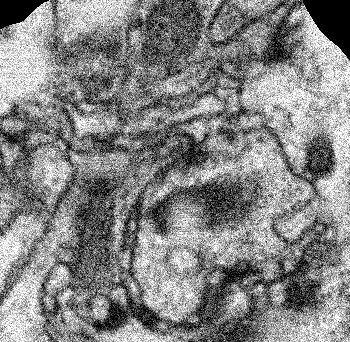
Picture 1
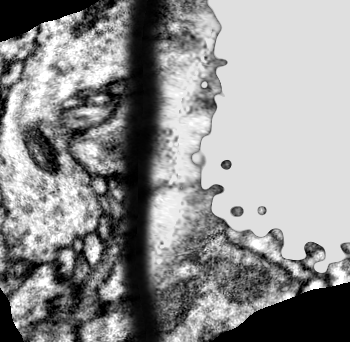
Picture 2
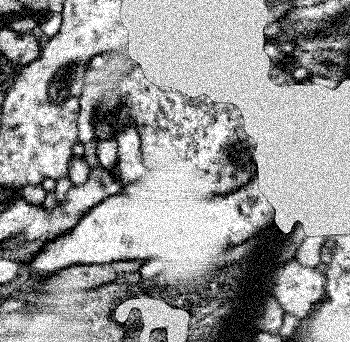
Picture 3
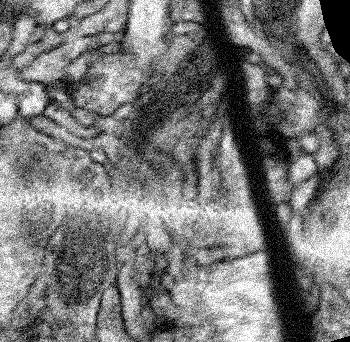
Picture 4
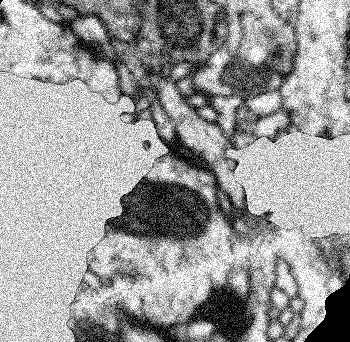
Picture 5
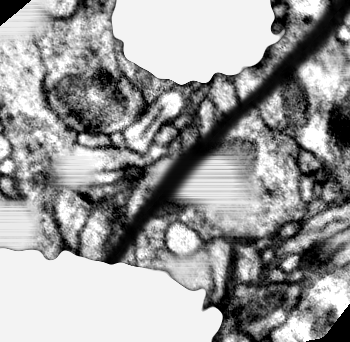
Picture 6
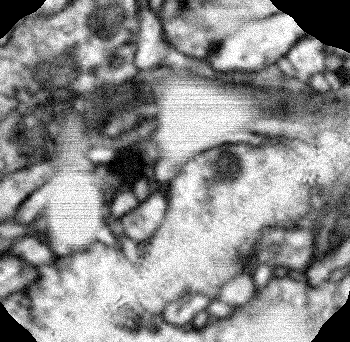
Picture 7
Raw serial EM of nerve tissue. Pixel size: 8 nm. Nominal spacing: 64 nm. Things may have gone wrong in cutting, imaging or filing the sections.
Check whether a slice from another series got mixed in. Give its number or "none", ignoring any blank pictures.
none

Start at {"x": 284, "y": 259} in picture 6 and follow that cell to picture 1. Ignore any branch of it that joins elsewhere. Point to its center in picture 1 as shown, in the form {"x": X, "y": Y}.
{"x": 277, "y": 296}

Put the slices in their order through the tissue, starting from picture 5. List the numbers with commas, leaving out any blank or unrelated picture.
5, 6, 1, 4, 7, 2, 3

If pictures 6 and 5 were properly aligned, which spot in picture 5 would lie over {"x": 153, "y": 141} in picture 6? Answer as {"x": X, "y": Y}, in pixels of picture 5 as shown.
{"x": 211, "y": 112}

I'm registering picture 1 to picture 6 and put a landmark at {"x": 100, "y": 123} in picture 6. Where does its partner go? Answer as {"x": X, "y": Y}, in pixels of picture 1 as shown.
{"x": 99, "y": 92}

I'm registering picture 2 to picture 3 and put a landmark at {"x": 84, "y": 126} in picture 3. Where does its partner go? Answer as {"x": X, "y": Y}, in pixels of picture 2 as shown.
{"x": 90, "y": 171}

